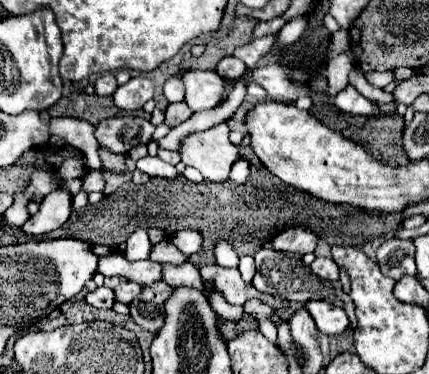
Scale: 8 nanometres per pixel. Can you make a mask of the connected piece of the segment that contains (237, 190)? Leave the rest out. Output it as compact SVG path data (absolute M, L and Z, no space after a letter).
M249 136L239 144L239 152L243 158L251 160L251 174L245 184L235 184L231 180L223 184L207 180L195 184L185 176L175 180L149 178L149 182L139 186L125 182L113 194L103 196L101 202L87 204L75 212L71 220L67 220L59 230L45 234L45 238L77 238L89 244L107 244L117 248L127 240L127 236L131 236L131 232L135 232L135 228L159 228L167 238L181 228L189 228L201 232L205 238L201 250L191 256L191 262L195 266L205 266L213 264L213 246L215 240L221 238L231 240L239 256L255 256L255 252L265 248L279 232L283 232L283 228L291 226L303 226L315 232L329 246L361 246L401 228L403 212L363 212L363 208L347 208L347 204L327 204L327 200L319 200L283 184L277 176L271 176L255 152L251 152Z

